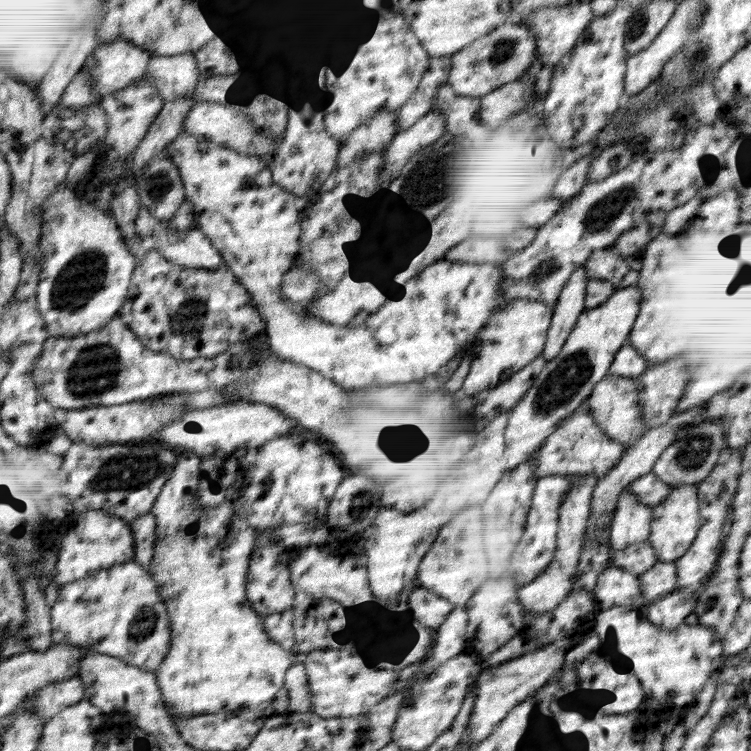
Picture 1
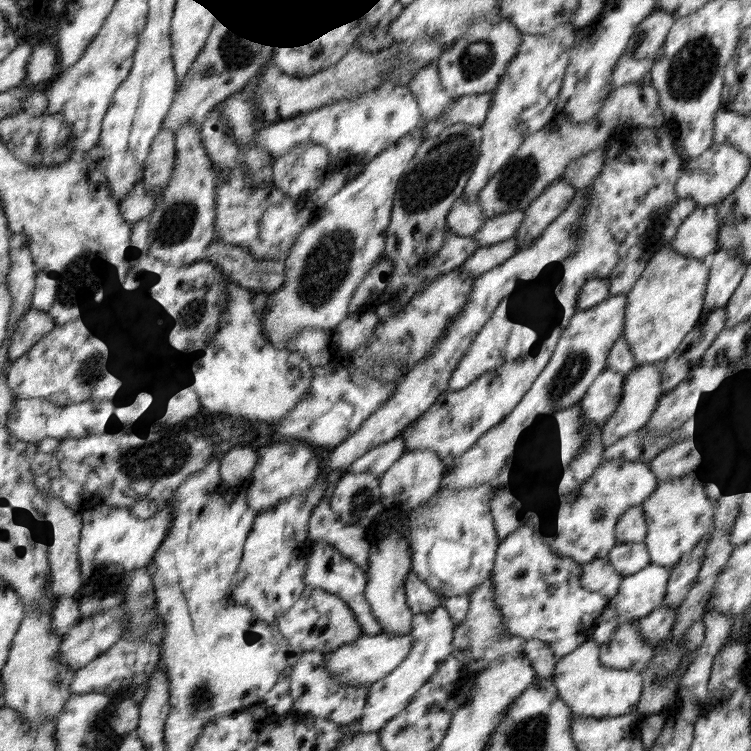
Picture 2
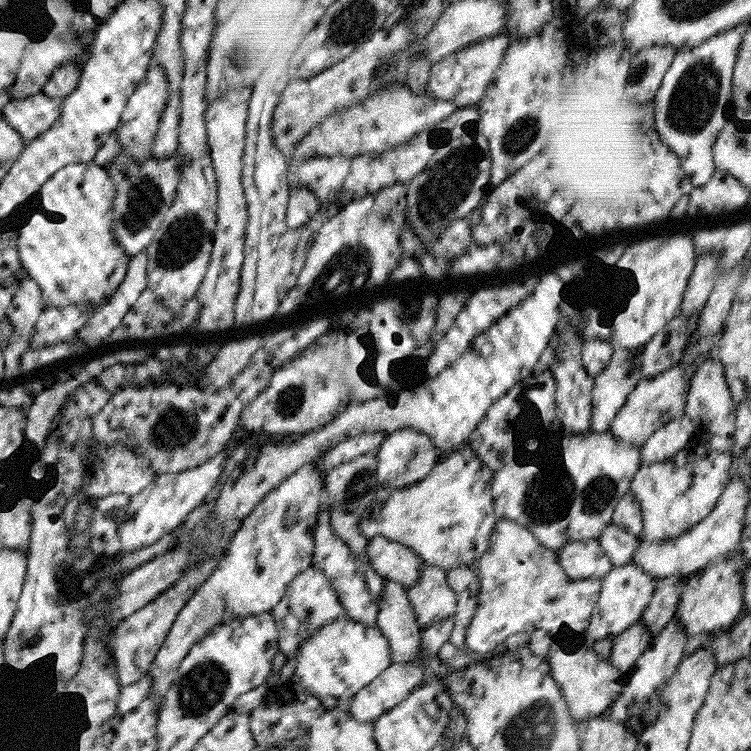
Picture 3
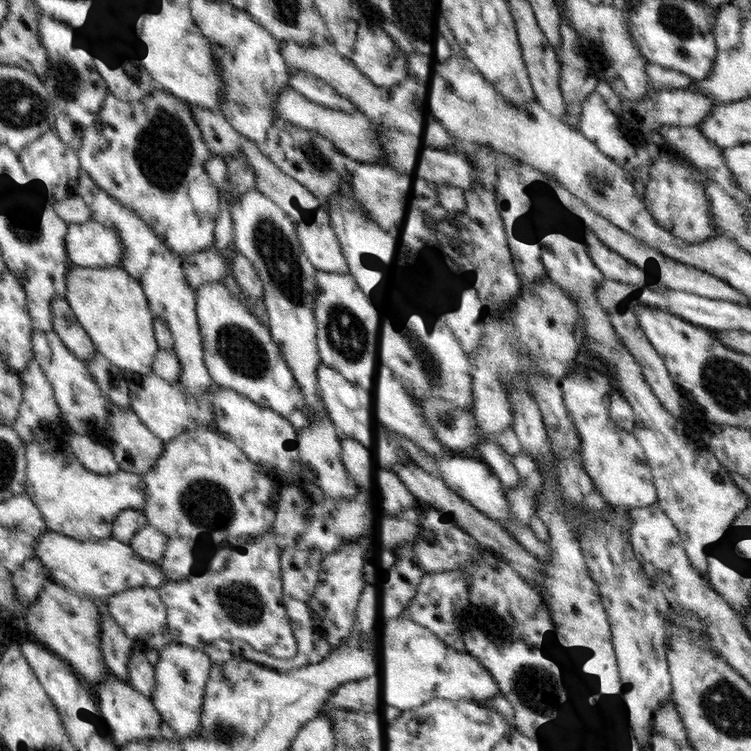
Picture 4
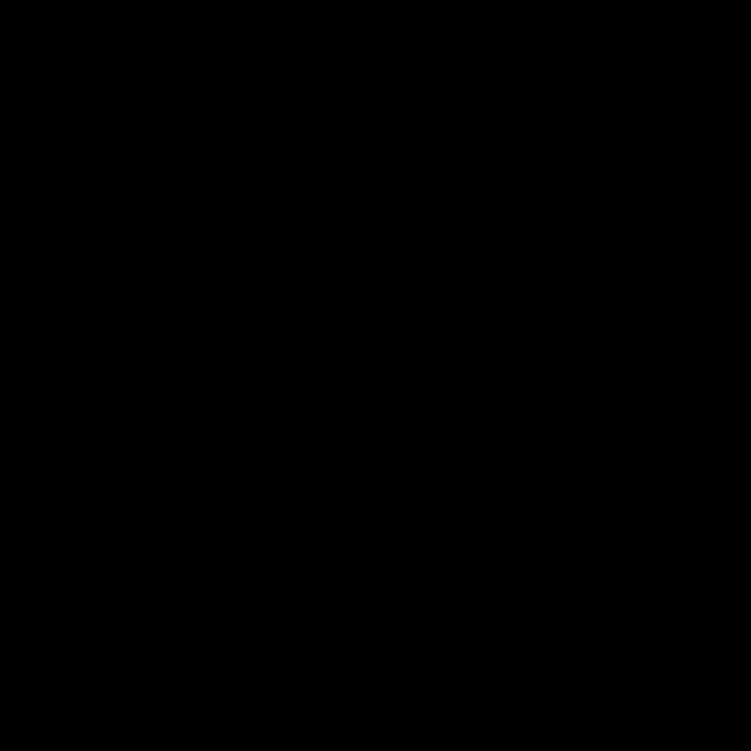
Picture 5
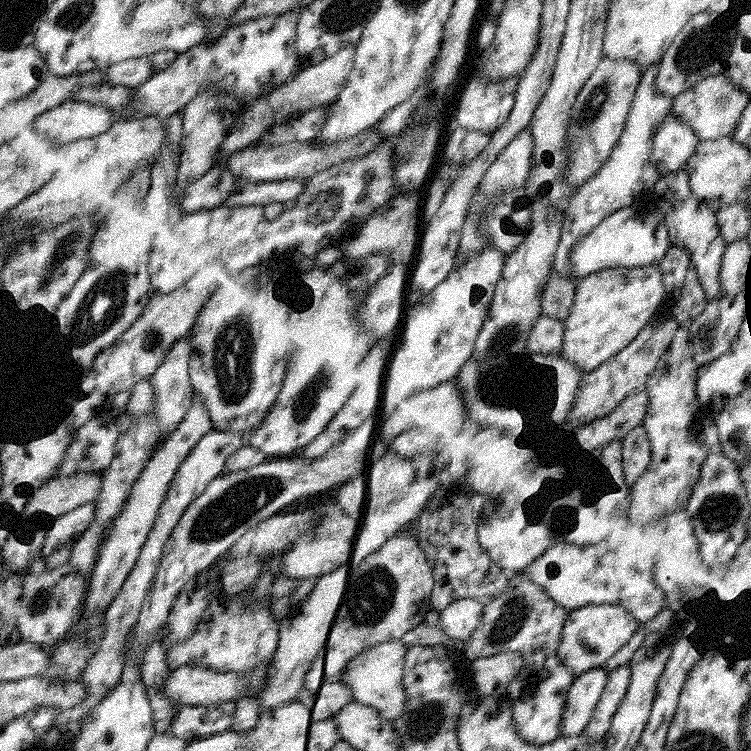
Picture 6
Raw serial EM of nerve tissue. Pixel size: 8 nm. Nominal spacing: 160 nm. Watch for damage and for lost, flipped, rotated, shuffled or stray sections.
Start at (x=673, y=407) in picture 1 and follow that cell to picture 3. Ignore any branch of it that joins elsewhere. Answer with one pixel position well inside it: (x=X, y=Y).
(x=612, y=387)

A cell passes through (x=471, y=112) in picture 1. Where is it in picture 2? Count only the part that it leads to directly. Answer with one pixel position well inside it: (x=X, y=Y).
(x=426, y=85)

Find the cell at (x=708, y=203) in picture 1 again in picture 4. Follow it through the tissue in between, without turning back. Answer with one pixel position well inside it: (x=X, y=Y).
(x=89, y=244)

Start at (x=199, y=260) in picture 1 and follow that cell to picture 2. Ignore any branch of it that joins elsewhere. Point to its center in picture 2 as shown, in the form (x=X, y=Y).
(x=248, y=273)

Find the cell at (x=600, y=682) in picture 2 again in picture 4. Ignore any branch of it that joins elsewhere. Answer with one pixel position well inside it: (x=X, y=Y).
(x=181, y=676)

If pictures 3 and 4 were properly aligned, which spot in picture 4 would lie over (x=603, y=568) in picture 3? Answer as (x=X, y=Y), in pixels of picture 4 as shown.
(x=154, y=579)

